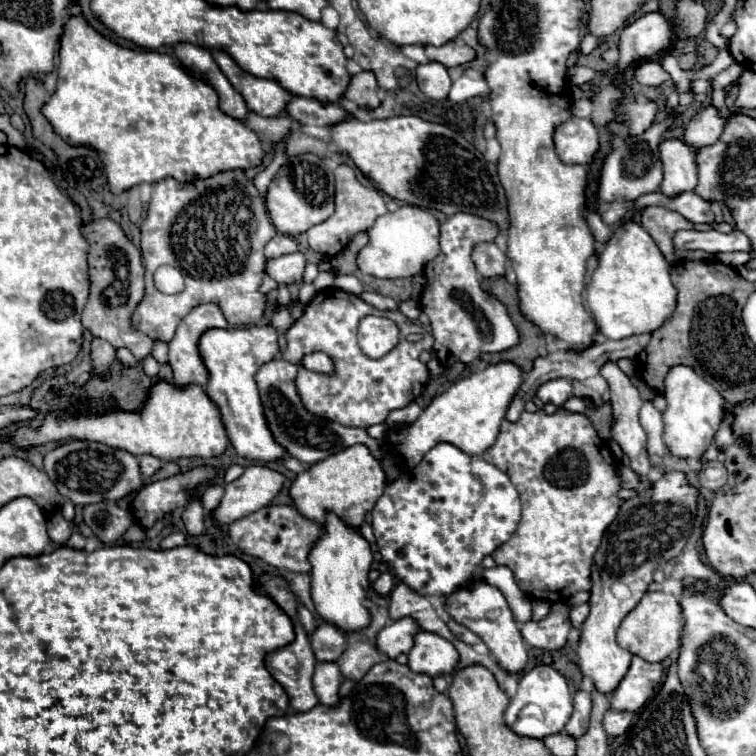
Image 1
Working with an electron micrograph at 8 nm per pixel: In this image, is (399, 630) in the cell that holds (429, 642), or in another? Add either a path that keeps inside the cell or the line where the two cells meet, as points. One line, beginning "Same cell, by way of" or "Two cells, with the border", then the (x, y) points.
Two cells, with the border (405, 656), (412, 650), (412, 647), (414, 646), (414, 637), (416, 636), (416, 633), (418, 633), (418, 631), (421, 630)

